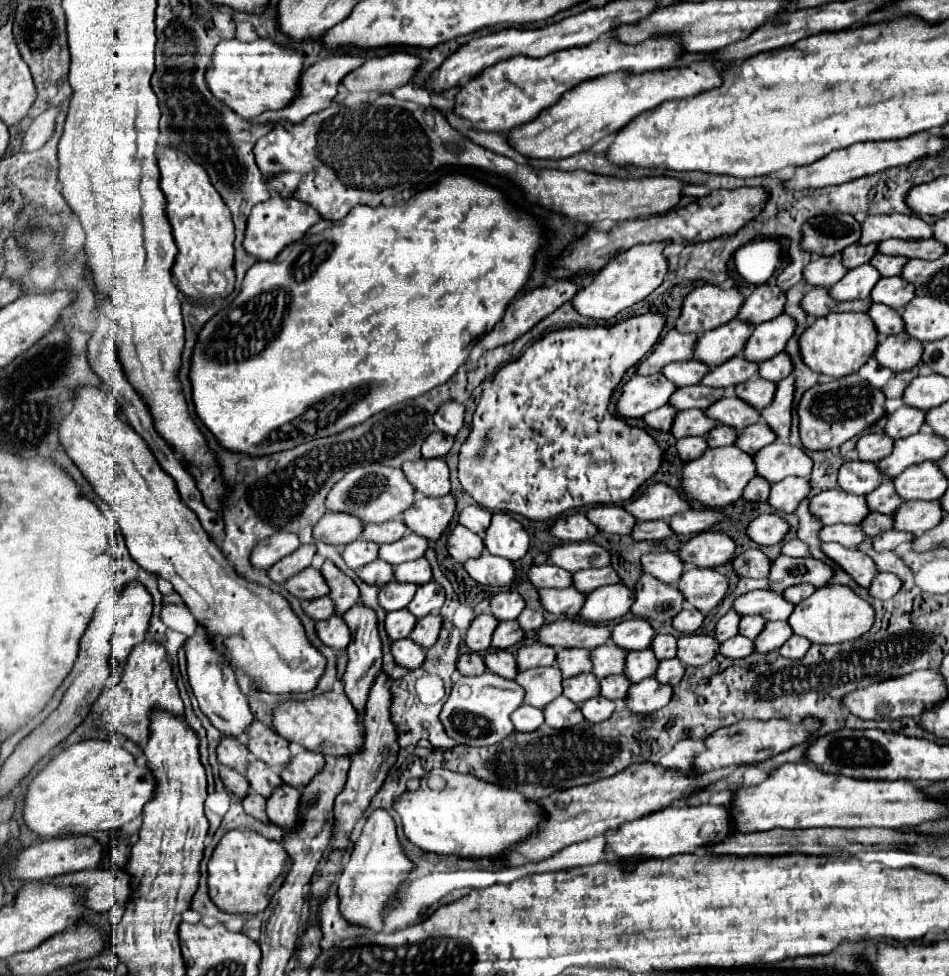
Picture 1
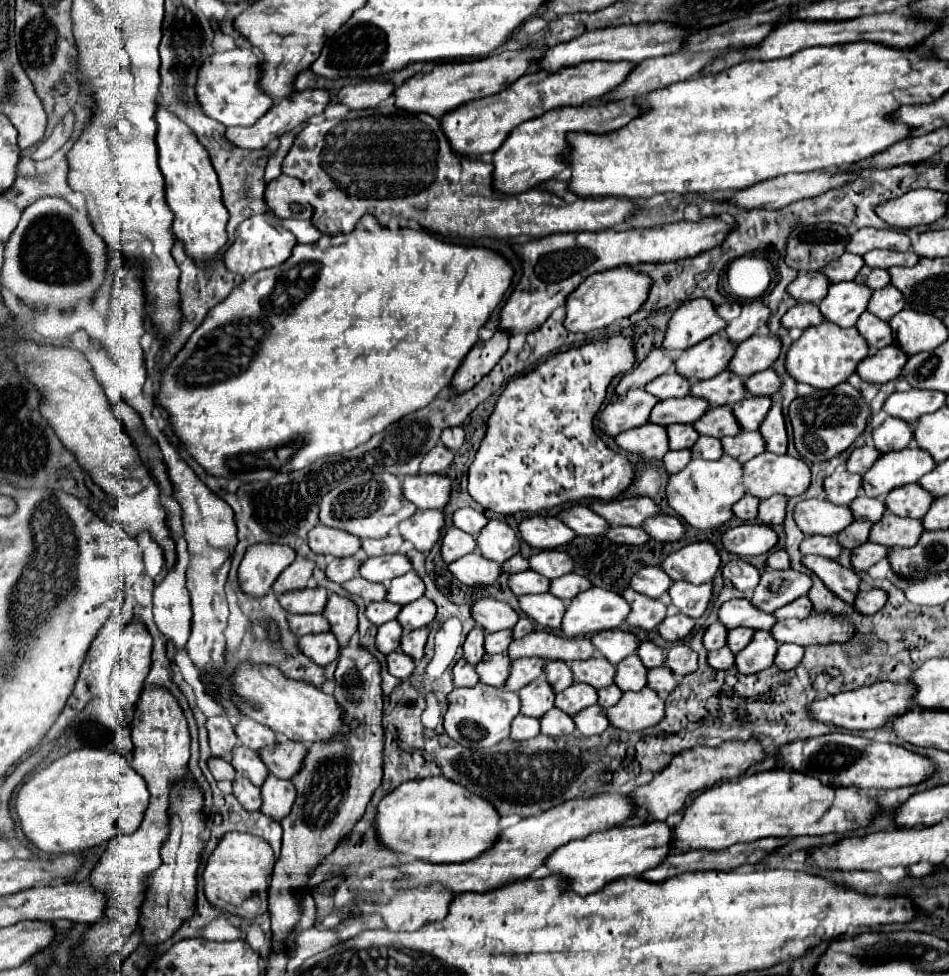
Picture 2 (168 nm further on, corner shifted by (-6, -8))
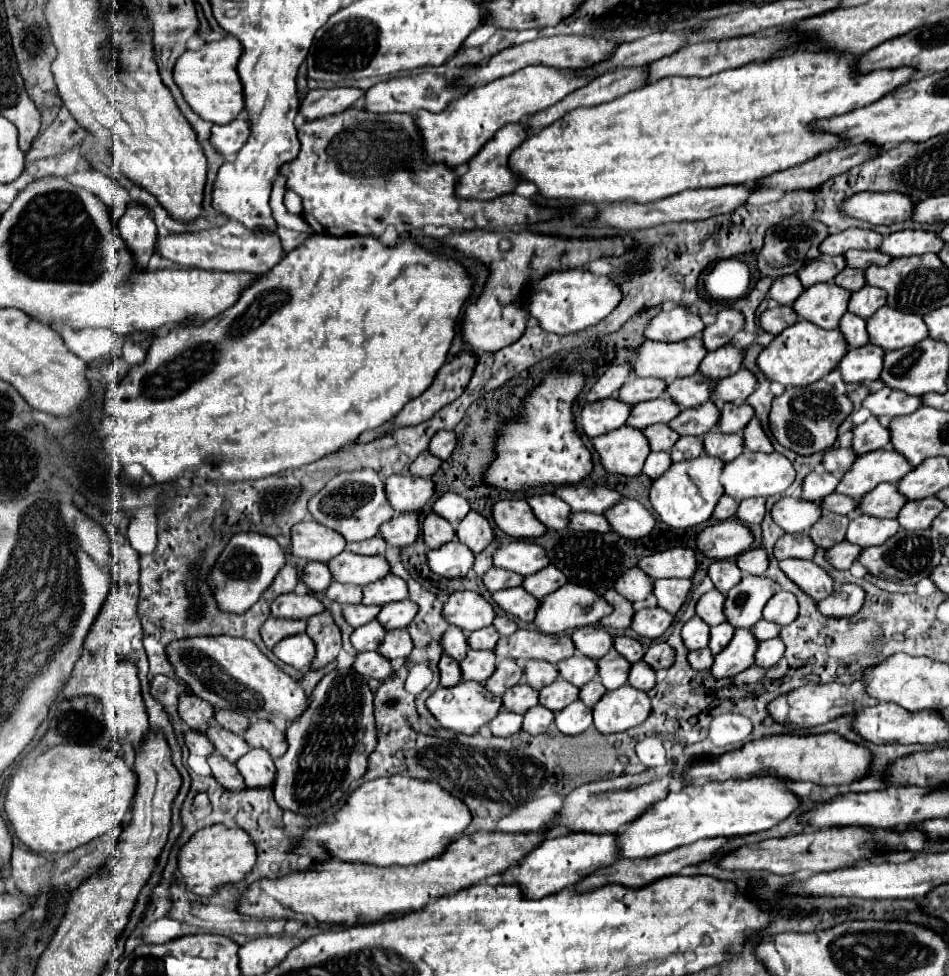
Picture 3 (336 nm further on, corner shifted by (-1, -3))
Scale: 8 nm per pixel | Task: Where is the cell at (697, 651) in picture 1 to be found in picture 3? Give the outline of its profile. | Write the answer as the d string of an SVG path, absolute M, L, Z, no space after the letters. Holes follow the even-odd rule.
M654 643L646 649L644 657L642 657L644 663L648 663L654 671L658 669L668 669L672 663L674 663L674 651L668 643Z

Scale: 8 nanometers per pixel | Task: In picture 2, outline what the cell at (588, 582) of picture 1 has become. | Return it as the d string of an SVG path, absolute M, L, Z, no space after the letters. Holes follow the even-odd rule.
M569 574L569 576L561 576L557 580L551 580L551 594L555 594L557 598L565 600L565 602L571 602L579 592L585 592L587 588L591 588L593 584L585 578L585 576L579 576L579 574Z

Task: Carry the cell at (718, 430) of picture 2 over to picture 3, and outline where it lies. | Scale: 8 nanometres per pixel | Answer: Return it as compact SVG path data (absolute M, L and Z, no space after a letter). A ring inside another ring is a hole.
M706 401L700 407L694 409L684 409L678 413L676 419L672 419L668 425L678 433L678 435L694 435L700 437L716 427L720 419L720 411L712 401Z

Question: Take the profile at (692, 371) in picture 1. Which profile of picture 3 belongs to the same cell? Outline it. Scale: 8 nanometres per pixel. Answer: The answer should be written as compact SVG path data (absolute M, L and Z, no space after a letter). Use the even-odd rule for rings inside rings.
M648 377L648 379L628 379L618 391L618 399L632 407L636 403L662 397L664 387L666 387L666 381L662 381L662 379L652 379L652 377Z

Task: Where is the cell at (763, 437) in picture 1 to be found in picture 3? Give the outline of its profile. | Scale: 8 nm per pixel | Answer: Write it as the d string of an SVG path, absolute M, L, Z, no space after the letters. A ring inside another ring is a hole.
M710 431L702 437L702 447L706 455L718 457L720 461L728 463L730 459L736 459L744 451L744 439L740 433L720 433L720 431Z

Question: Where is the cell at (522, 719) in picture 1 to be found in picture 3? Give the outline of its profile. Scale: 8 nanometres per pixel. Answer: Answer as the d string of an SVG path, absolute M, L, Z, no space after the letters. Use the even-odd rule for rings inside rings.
M500 711L490 723L488 729L492 731L492 735L496 737L510 737L516 731L520 731L520 723L522 723L522 715L512 715L508 711Z

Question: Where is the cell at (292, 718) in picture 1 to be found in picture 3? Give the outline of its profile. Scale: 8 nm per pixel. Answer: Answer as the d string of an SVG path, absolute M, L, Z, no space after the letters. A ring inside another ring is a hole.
M208 635L208 637L186 637L186 639L176 639L176 641L172 641L172 643L166 645L166 657L168 657L168 661L172 663L176 677L182 679L182 681L190 687L190 693L192 693L192 695L196 695L196 697L200 697L200 699L206 699L214 709L232 709L232 711L240 711L240 715L248 717L250 721L256 721L256 719L270 719L270 721L278 721L278 723L292 723L296 717L300 717L300 713L304 711L304 707L306 707L306 703L308 703L308 699L306 699L306 695L304 695L300 683L294 681L292 677L288 677L282 669L278 669L278 667L276 667L276 665L274 665L274 663L272 663L272 661L270 661L270 659L268 659L254 643L252 643L252 641L242 639L242 637Z

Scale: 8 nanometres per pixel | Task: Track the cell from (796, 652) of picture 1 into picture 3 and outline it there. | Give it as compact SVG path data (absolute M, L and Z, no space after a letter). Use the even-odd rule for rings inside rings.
M768 639L764 643L758 643L758 649L756 649L756 655L754 655L754 663L758 667L772 667L774 663L778 663L784 655L784 643L780 643L780 639Z

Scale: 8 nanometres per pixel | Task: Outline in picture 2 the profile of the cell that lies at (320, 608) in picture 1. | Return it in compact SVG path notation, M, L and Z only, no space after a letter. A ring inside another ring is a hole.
M305 614L305 616L289 616L289 624L297 636L305 636L311 632L329 632L329 622L323 614Z

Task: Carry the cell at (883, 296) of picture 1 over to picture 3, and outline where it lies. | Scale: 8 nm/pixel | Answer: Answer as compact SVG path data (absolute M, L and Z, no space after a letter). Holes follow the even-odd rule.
M864 285L862 289L854 291L850 295L850 301L848 301L848 311L862 317L862 319L868 319L870 315L874 315L882 305L886 305L886 295L884 291L876 289L876 287L868 287Z

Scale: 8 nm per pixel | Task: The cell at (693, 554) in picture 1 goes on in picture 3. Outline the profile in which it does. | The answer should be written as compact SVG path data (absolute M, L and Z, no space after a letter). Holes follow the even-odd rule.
M672 547L650 557L642 557L638 567L654 581L662 577L692 577L696 571L696 557L688 547Z

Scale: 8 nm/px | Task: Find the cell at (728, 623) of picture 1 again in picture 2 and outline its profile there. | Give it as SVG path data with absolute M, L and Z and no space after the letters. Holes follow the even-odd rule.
M715 622L707 628L705 636L703 636L703 644L707 650L719 650L727 644L727 628L721 622Z

